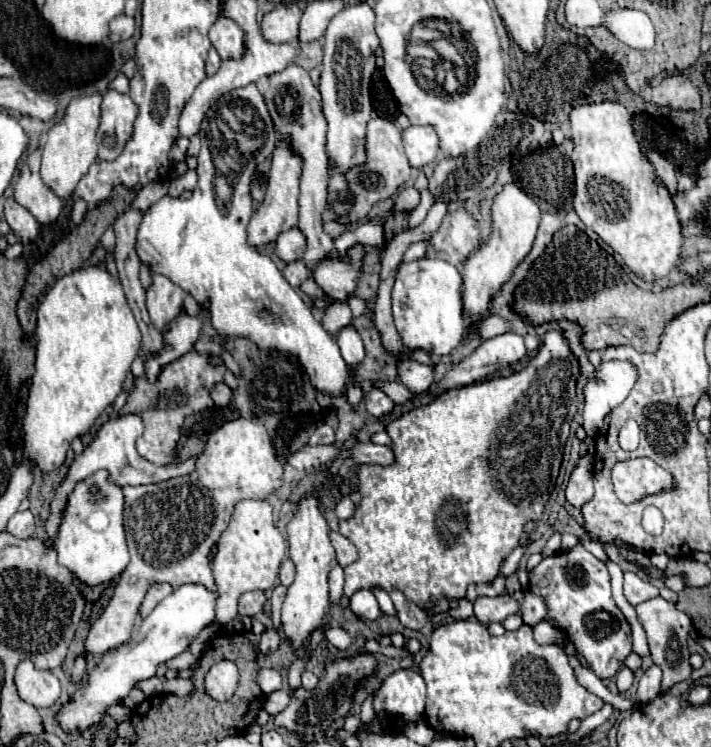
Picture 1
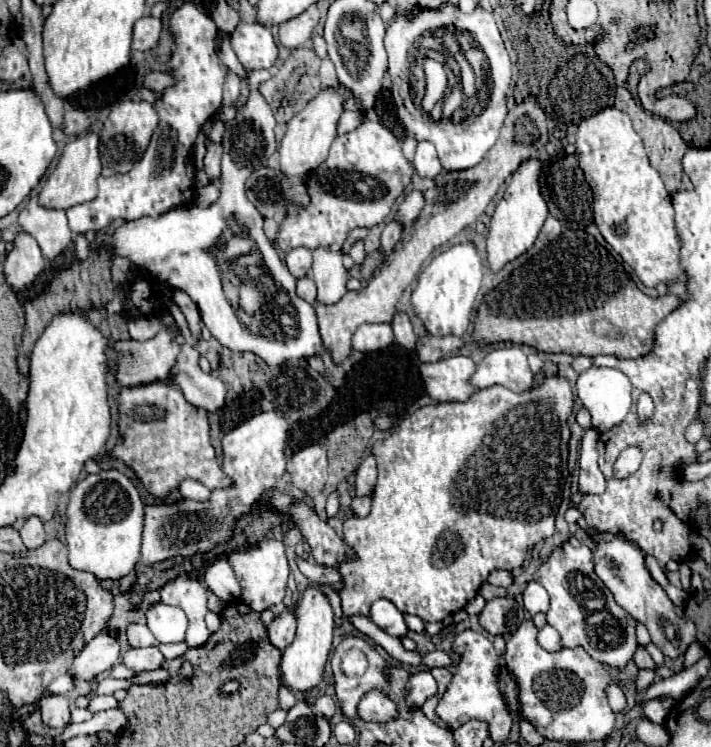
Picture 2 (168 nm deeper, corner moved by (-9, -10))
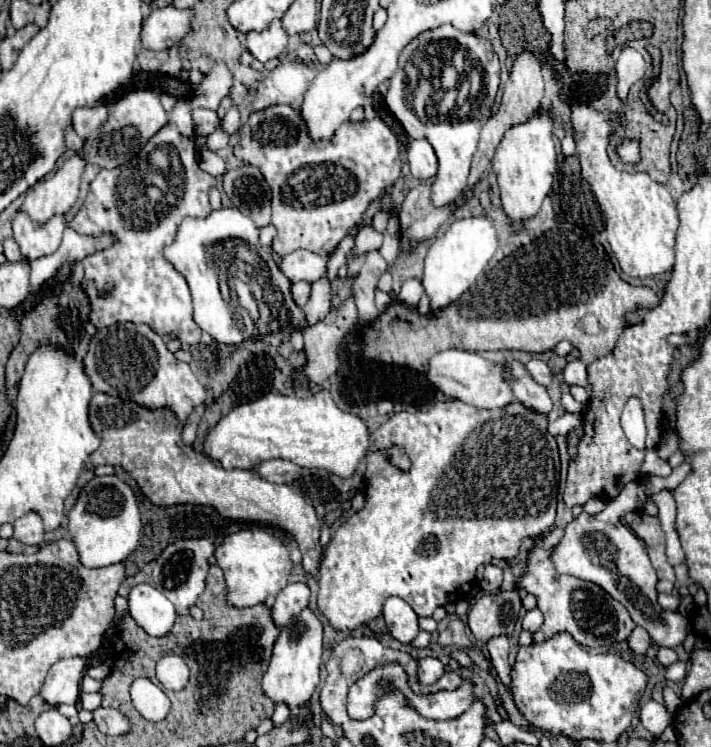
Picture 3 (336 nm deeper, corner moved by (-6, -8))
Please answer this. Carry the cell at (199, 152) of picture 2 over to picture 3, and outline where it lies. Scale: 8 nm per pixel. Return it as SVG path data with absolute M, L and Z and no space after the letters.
M200 150L197 154L199 166L205 172L214 177L223 176L226 173L224 161L210 150Z

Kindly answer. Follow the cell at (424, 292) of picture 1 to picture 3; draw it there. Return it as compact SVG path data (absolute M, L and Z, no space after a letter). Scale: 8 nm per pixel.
M486 216L452 222L446 234L430 246L424 260L422 286L426 296L430 298L430 312L440 312L448 308L448 304L454 304L470 288L470 284L474 284L476 278L484 272L496 246L496 230Z

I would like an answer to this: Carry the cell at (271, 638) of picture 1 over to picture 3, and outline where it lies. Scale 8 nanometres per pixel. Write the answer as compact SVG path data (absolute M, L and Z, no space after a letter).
M288 584L278 596L272 606L272 620L278 628L282 628L292 616L298 616L308 606L310 590L306 584Z

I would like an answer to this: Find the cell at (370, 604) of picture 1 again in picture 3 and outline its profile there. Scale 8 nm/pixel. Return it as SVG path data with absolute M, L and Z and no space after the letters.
M390 596L384 602L382 616L386 620L386 626L392 634L392 638L396 638L398 642L412 642L416 638L416 634L420 632L418 630L418 616L410 608L410 604L406 604L398 596Z

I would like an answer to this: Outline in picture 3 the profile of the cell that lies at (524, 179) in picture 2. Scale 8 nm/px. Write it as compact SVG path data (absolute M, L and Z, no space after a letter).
M534 114L526 124L512 126L492 158L492 170L498 176L502 210L508 218L508 224L520 230L520 226L540 212L540 206L552 188L554 174L558 172L550 116Z

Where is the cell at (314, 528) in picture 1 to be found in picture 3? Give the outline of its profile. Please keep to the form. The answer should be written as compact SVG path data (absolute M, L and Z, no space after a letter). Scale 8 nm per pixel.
M304 608L302 614L294 616L282 630L280 636L274 644L274 652L270 658L270 666L264 674L262 680L262 688L264 694L278 702L286 702L288 706L302 706L310 700L310 696L314 694L318 680L320 680L320 662L322 662L322 622L318 620L318 616L310 610Z

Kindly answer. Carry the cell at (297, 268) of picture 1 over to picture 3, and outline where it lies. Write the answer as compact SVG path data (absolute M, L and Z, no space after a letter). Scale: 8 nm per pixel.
M308 282L292 284L292 296L294 296L294 302L298 306L304 306L308 302L308 296L310 296L310 284Z

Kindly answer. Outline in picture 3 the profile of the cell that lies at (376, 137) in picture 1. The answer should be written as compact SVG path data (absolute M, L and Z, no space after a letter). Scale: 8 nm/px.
M270 106L268 110L252 114L240 130L240 144L234 154L252 166L258 166L272 188L272 224L278 230L272 248L282 258L300 248L316 252L318 256L328 256L342 236L360 220L368 204L376 200L388 184L398 180L402 166L398 138L380 118L344 122L330 140L314 142L308 138L304 120L290 106Z

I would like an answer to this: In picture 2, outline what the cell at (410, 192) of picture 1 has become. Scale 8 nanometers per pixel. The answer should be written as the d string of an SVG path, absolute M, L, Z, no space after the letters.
M389 222L385 226L383 236L381 236L381 246L379 246L379 250L383 252L383 258L387 258L393 252L393 246L397 244L399 234L401 234L401 226L397 222Z

